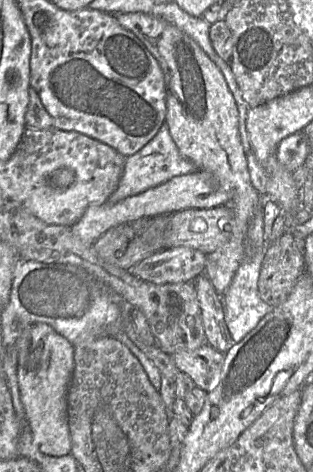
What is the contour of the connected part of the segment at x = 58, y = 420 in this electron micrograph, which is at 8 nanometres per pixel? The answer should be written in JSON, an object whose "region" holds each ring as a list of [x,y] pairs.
{"region":[[[45,323],[27,326],[16,340],[20,396],[39,451],[49,456],[71,453],[67,395],[74,370],[74,345]]]}

